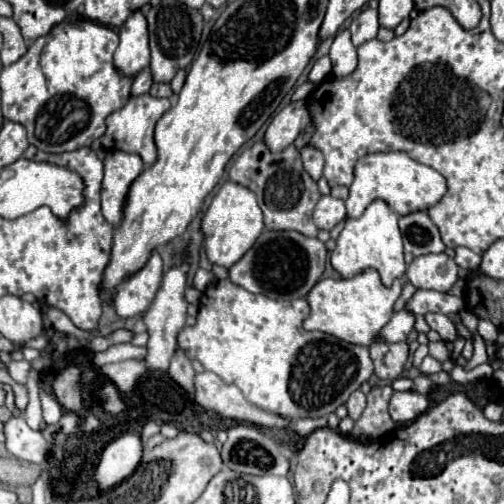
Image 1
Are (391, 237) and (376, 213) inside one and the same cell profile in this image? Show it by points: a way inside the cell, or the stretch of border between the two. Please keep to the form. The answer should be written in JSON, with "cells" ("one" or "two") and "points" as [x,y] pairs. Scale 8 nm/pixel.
{"cells":"one","points":[[385,222]]}

